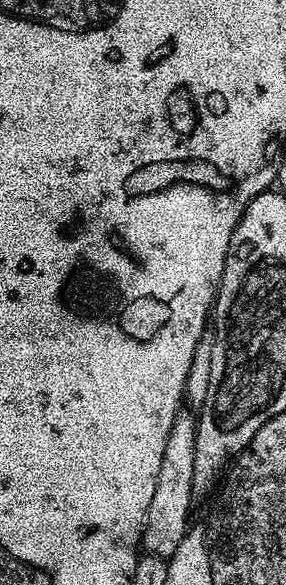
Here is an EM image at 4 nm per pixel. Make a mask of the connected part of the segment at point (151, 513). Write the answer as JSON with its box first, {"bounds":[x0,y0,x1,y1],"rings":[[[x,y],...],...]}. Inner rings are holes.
{"bounds":[141,413,197,560],"rings":[[[178,413],[175,424],[167,436],[167,448],[163,448],[163,464],[155,480],[155,493],[151,495],[151,504],[147,504],[145,527],[141,529],[141,546],[146,555],[168,560],[184,540],[189,526],[189,509],[193,506],[195,495],[195,440],[197,424],[192,413]]]}

